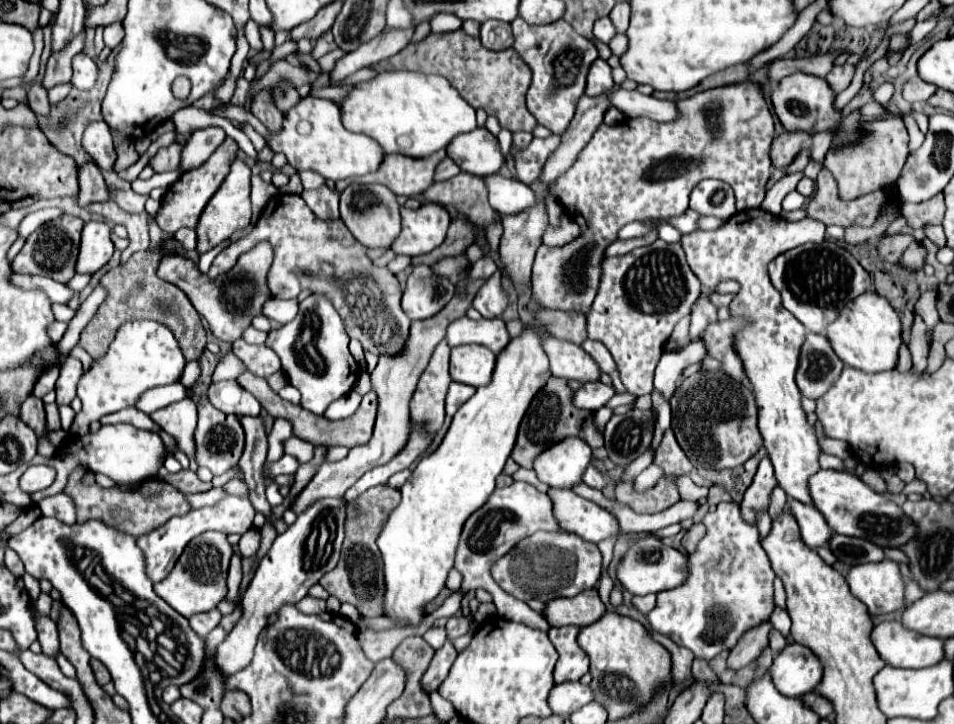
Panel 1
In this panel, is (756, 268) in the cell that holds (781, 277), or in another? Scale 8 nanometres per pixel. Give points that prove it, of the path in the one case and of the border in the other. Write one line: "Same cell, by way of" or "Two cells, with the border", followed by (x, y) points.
Two cells, with the border (805, 327), (791, 312), (786, 311), (780, 292), (771, 282), (768, 267), (777, 256), (780, 256), (787, 250), (792, 250), (803, 244), (823, 242)

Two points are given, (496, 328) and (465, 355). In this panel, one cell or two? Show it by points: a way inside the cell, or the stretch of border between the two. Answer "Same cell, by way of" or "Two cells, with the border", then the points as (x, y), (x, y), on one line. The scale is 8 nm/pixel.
Two cells, with the border (451, 349), (462, 345), (481, 343), (484, 347), (493, 350), (493, 352), (495, 352), (495, 354), (497, 355)

